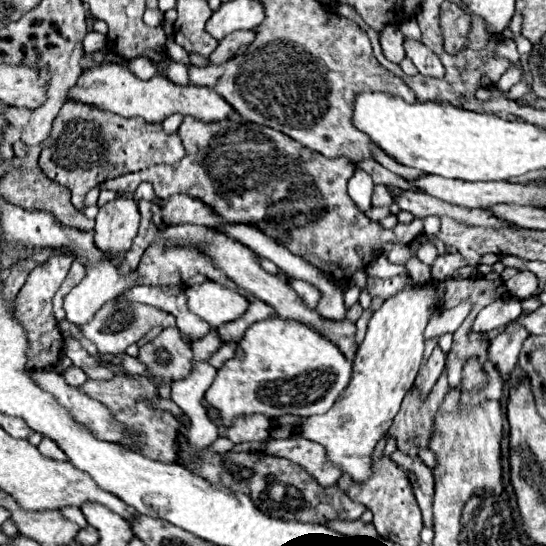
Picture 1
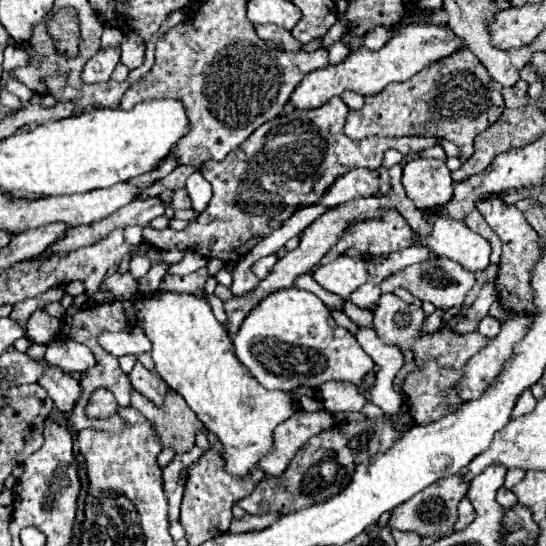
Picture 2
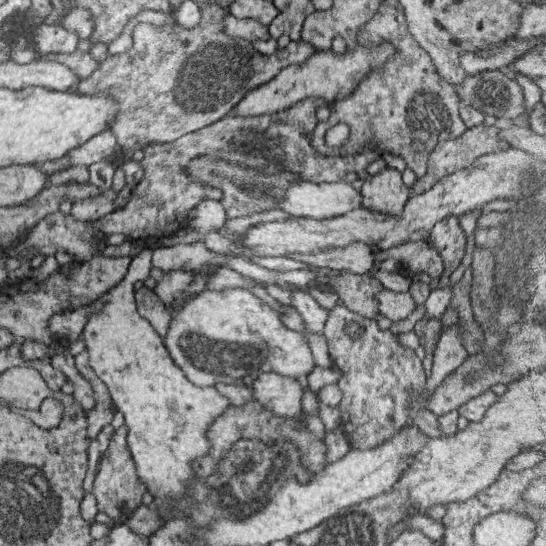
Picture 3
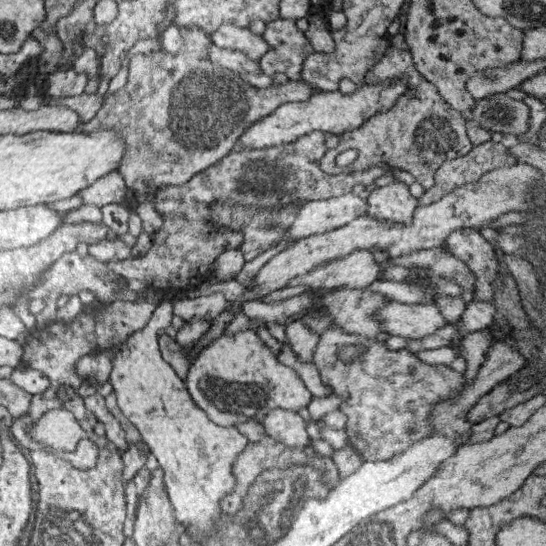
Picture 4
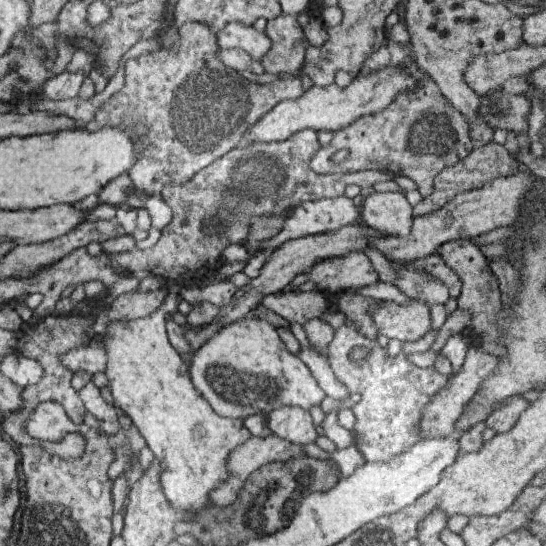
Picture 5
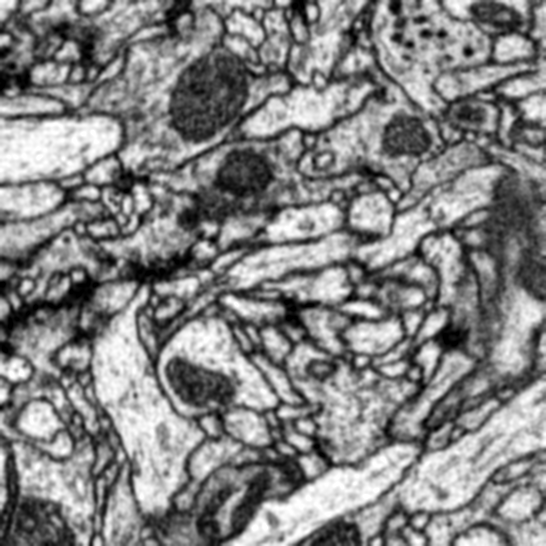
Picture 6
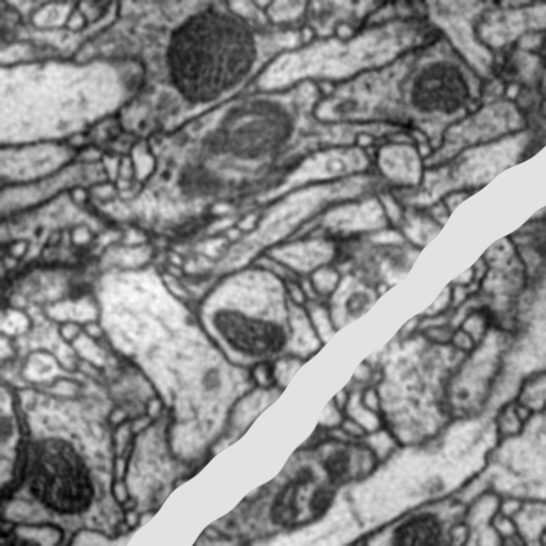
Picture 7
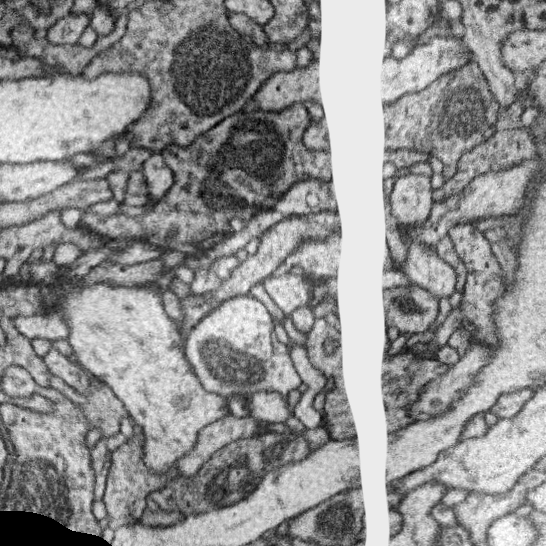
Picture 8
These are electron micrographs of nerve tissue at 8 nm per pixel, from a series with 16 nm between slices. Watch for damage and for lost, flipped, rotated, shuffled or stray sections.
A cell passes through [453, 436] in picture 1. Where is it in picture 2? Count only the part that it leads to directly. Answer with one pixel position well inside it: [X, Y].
[126, 538]

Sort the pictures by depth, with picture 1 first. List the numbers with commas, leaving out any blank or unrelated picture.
1, 2, 8, 7, 5, 6, 4, 3

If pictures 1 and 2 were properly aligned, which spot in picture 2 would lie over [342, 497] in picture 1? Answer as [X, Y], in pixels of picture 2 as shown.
[261, 488]

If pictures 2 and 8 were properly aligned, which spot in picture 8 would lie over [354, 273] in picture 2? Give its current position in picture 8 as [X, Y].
[297, 292]

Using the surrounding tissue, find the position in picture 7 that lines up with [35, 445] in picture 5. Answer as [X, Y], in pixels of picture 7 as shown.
[29, 388]

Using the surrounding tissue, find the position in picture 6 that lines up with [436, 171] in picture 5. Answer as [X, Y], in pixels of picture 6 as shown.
[412, 168]

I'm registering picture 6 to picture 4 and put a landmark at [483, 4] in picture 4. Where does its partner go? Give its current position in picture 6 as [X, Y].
[455, 7]

